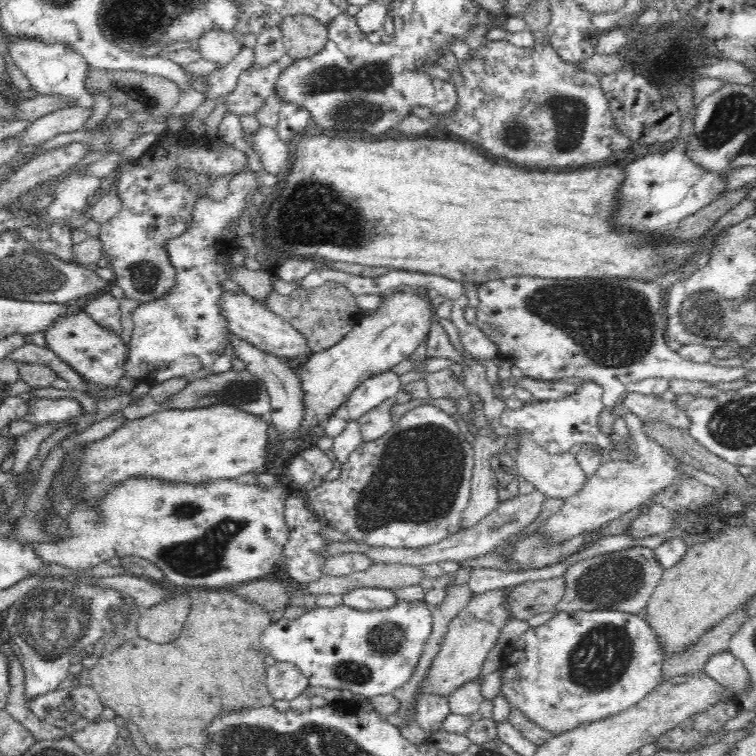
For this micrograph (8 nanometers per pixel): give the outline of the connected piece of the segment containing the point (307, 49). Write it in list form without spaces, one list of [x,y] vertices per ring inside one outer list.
[[[310,15],[285,16],[279,27],[285,51],[294,60],[315,55],[328,42],[327,25]]]

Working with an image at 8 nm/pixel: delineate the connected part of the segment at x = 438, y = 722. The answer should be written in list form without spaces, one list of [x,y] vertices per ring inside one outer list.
[[[416,692],[415,698],[416,714],[414,718],[425,732],[426,737],[430,738],[443,728],[446,716],[451,713],[449,697]]]

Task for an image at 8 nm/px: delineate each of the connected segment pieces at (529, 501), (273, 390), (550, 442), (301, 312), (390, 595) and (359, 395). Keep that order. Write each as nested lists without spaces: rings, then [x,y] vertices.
[[[535,490],[526,495],[517,495],[514,498],[502,501],[484,520],[480,520],[476,526],[461,529],[449,538],[444,538],[431,546],[423,548],[388,548],[388,547],[370,547],[366,544],[357,544],[355,541],[333,542],[326,546],[326,550],[321,552],[324,558],[332,558],[336,554],[346,554],[346,552],[361,552],[369,556],[373,562],[378,564],[406,564],[408,566],[422,567],[424,564],[438,564],[442,560],[451,560],[457,563],[464,562],[468,558],[484,556],[491,552],[496,552],[512,536],[519,533],[526,526],[530,526],[542,510],[542,502],[546,500],[546,494]]]
[[[231,334],[229,338],[231,338],[234,356],[242,359],[248,371],[266,385],[271,399],[271,412],[268,414],[268,418],[271,419],[274,428],[283,436],[294,436],[304,416],[304,392],[302,391],[299,374],[291,367],[289,362],[284,362],[277,356],[252,346],[237,335]]]
[[[586,381],[578,384],[578,390],[568,396],[554,401],[528,402],[518,410],[504,410],[498,423],[508,428],[516,428],[524,431],[539,444],[548,454],[564,454],[575,444],[597,444],[608,450],[610,440],[598,428],[598,417],[603,409],[603,388],[594,381]]]
[[[335,281],[308,290],[298,288],[292,292],[292,296],[280,296],[274,291],[268,296],[266,306],[295,327],[307,339],[308,347],[314,353],[330,349],[341,342],[363,318],[363,312],[357,306],[355,296]]]
[[[356,588],[343,594],[343,604],[358,610],[386,610],[396,599],[392,589],[387,588]]]
[[[391,370],[360,382],[349,397],[347,418],[359,420],[360,416],[381,406],[386,400],[395,398],[401,390],[400,375]]]

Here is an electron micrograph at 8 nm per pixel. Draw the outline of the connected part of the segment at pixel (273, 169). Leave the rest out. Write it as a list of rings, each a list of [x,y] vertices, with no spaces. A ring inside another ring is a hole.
[[[260,126],[253,134],[246,134],[243,130],[242,133],[270,174],[280,174],[292,166],[292,146],[279,137],[276,129]]]

